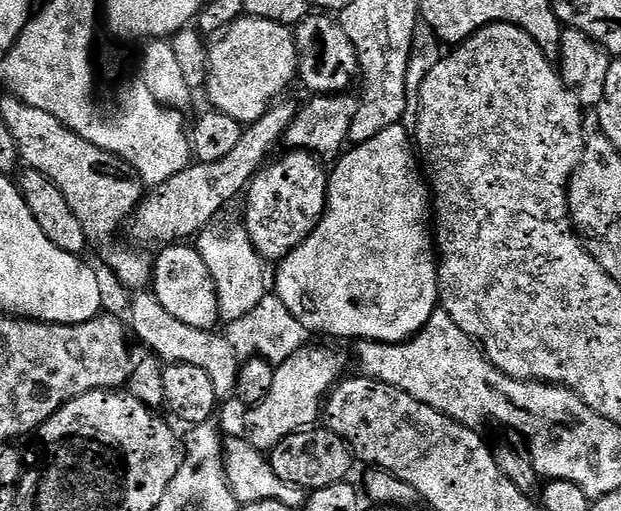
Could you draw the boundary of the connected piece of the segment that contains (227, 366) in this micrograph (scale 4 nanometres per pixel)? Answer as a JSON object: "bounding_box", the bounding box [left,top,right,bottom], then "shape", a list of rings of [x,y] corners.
{"bounding_box":[128,291,240,399],"shape":[[[138,291],[133,294],[133,297],[134,302],[130,305],[130,317],[128,316],[133,334],[135,331],[139,339],[150,348],[147,350],[152,351],[153,356],[166,363],[173,363],[177,360],[190,361],[198,367],[204,367],[220,399],[226,399],[229,393],[231,396],[235,392],[240,354],[229,336],[222,334],[221,337],[218,331],[197,329],[190,327],[188,323],[182,323],[180,319],[176,319],[176,315],[170,315],[168,311],[164,311],[164,307],[154,297],[153,292]]]}

